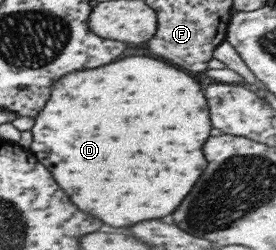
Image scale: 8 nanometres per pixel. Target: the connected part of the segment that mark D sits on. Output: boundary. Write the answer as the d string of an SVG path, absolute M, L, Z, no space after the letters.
M123 57L119 61L113 61L109 65L101 65L97 69L83 69L77 73L65 74L60 77L61 81L50 85L50 92L43 109L34 117L33 125L29 129L32 138L28 150L37 158L37 161L51 173L55 183L65 191L65 195L77 205L77 209L97 217L99 221L111 225L111 227L129 227L133 223L145 221L145 219L159 219L163 215L169 215L171 211L177 209L181 199L189 193L193 187L195 179L201 175L205 167L205 159L201 153L201 145L209 135L209 113L207 113L207 103L203 97L203 91L197 81L193 81L189 75L177 71L169 63L163 63L153 57Z

